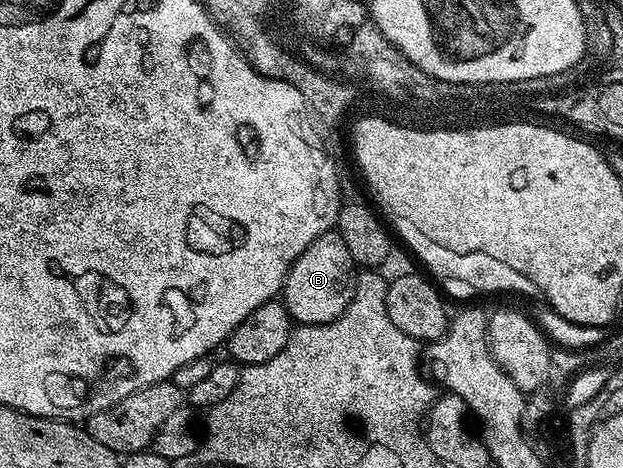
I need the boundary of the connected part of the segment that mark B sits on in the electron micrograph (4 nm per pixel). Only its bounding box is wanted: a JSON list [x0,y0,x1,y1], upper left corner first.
[280,232,356,326]

